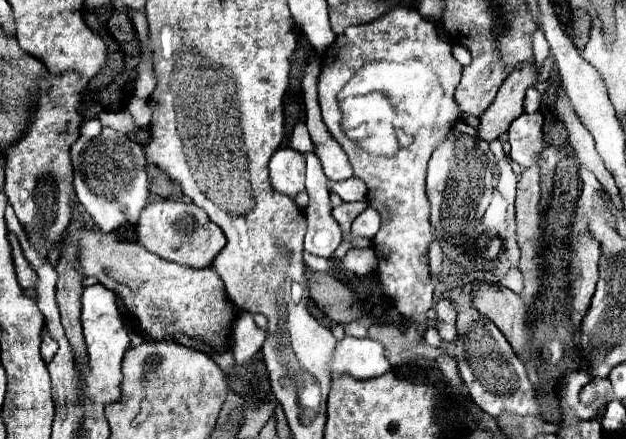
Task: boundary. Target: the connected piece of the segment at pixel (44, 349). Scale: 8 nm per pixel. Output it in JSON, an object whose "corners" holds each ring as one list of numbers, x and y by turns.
{"corners":[[43,329,43,343,41,343,41,355,43,355,43,359,49,363,53,359,53,355,57,353,57,349,59,349,57,341,47,333,47,329]]}

